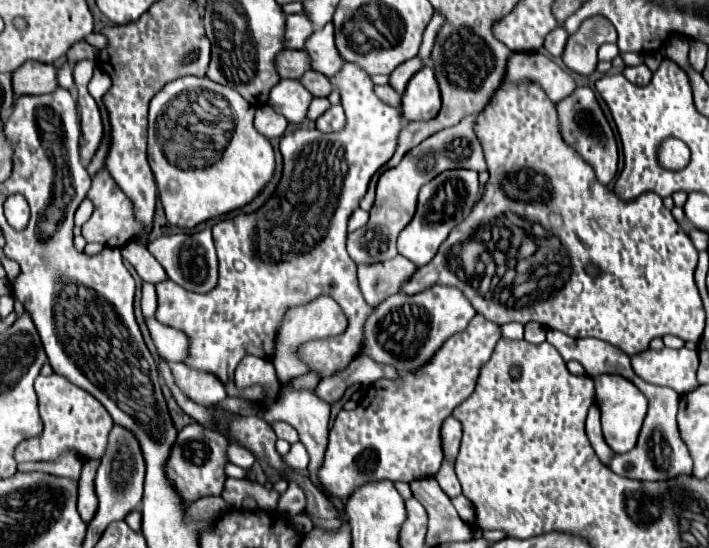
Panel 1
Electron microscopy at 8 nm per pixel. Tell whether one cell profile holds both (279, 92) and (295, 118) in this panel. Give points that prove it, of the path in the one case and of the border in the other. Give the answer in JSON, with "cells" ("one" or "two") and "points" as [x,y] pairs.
{"cells":"one","points":[[292,102]]}

